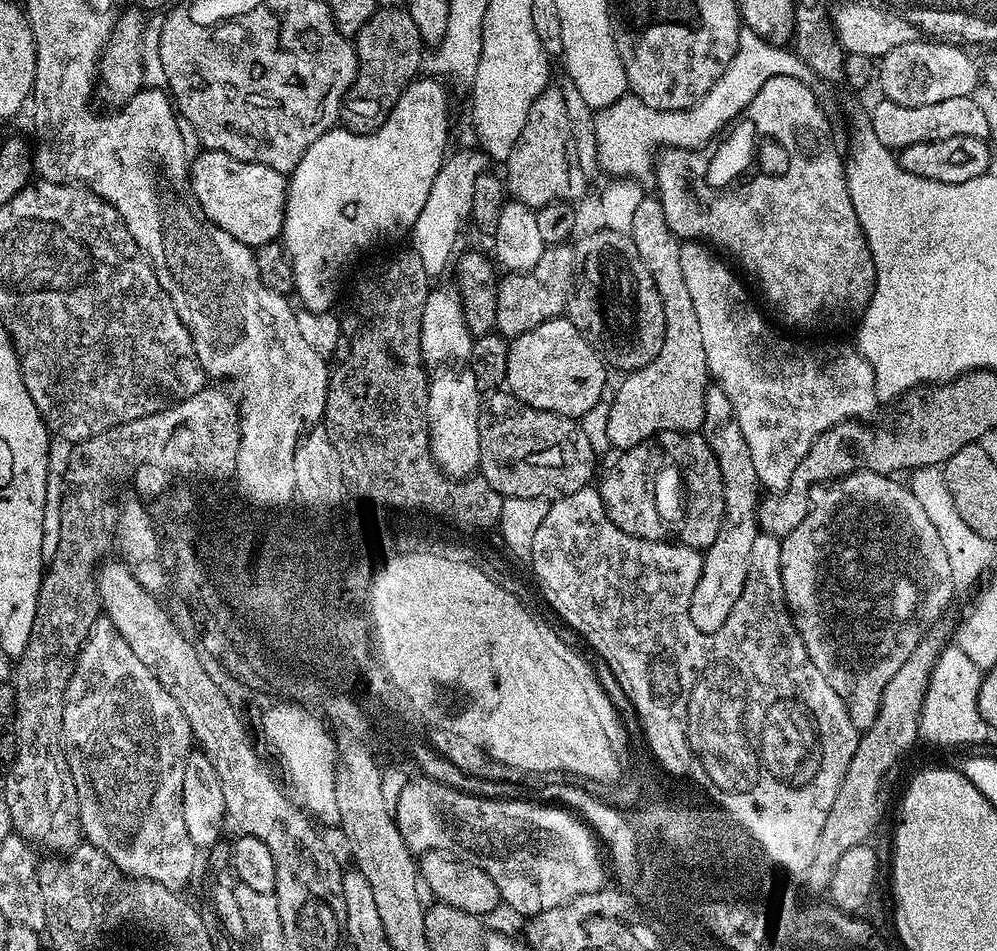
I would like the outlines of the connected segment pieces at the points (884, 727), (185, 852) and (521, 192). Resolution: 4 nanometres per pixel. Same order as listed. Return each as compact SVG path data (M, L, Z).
M940 626L933 627L922 638L922 642L918 642L918 646L914 648L914 654L910 654L910 658L906 658L906 662L902 662L898 674L894 674L894 678L890 678L890 682L886 682L878 718L874 718L874 726L870 726L861 735L858 750L854 752L854 758L850 758L846 778L842 778L842 786L838 786L838 798L834 798L834 806L830 806L830 814L826 814L826 826L822 826L822 834L818 836L816 851L811 853L808 860L808 863L812 865L812 876L824 876L824 880L830 882L828 872L834 874L834 866L838 866L838 858L842 858L842 854L846 854L846 850L850 850L850 846L858 846L873 839L872 831L880 824L880 791L884 788L884 779L887 778L888 771L915 746L916 740L918 741L920 715L928 683L936 665L936 659L939 658L945 647L943 630L940 629Z
M97 619L86 642L80 647L80 656L76 659L68 688L64 691L62 740L67 745L68 768L72 772L80 803L80 831L83 839L95 848L102 849L125 876L158 882L167 888L180 890L180 887L191 878L192 871L196 868L196 856L198 856L198 849L194 847L186 834L186 818L182 814L182 774L186 770L188 753L194 748L190 722L186 722L186 714L182 714L182 706L178 706L178 702L174 702L174 698L164 689L164 684L158 682L158 678L148 669L146 662L142 662L138 658L138 654L134 654L134 650L130 650L128 643L116 633L116 629L107 619Z
M559 87L545 88L530 106L526 126L518 134L518 142L506 161L506 192L511 199L522 202L527 208L537 210L552 201L576 202L590 184L584 176L575 154L574 139L567 121L565 99Z

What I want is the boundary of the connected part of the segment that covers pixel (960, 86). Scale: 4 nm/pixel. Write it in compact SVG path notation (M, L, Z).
M917 38L890 50L878 60L878 84L880 80L880 88L884 91L881 92L883 99L893 100L902 106L930 106L930 102L946 102L946 98L971 96L978 85L978 64L976 68L975 62L960 48L963 47L952 42L937 42L932 38Z

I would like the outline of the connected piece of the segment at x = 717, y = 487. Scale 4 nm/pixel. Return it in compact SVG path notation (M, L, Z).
M666 430L659 433L658 443L664 449L665 457L680 467L680 476L684 479L684 492L688 495L688 501L684 504L684 521L680 524L679 543L688 548L707 550L718 538L718 530L724 521L724 483L718 458L699 431Z

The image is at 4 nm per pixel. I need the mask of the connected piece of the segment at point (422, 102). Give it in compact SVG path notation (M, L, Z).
M417 78L406 86L406 90L398 98L394 110L386 118L386 122L378 130L373 132L350 132L343 126L333 126L329 132L322 134L302 154L298 166L287 177L288 197L284 207L284 230L282 233L282 245L287 253L288 260L292 264L293 286L295 295L300 295L300 300L305 309L310 312L327 312L333 306L336 295L340 292L340 283L344 280L344 275L348 272L348 267L359 258L363 252L368 252L371 248L376 248L379 244L388 244L391 240L396 240L400 235L407 233L418 222L418 214L422 214L422 206L426 206L426 198L430 194L434 178L437 177L439 168L445 162L448 148L448 96L444 93L444 88L436 80L423 80Z

